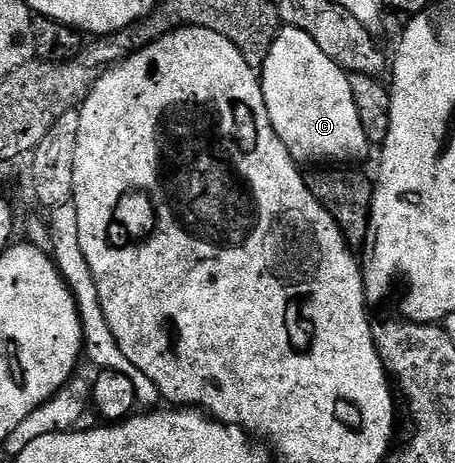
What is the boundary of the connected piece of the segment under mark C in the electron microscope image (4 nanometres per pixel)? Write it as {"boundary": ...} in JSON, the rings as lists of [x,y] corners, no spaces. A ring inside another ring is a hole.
{"boundary":[[[282,27],[260,68],[264,103],[276,135],[299,163],[358,163],[372,149],[364,135],[348,74],[304,31]]]}

